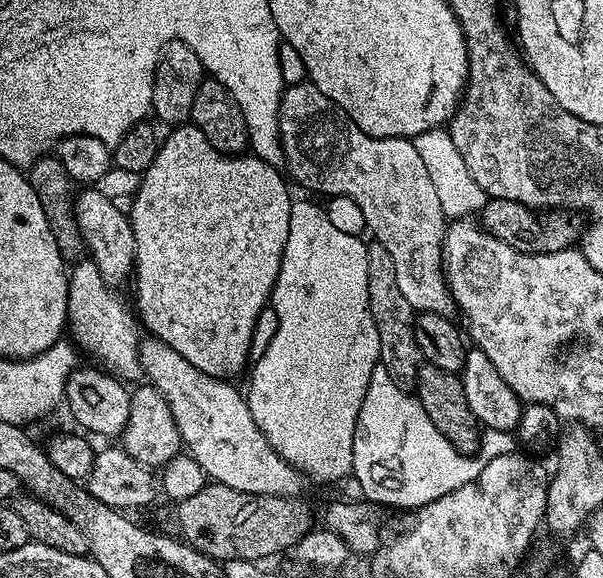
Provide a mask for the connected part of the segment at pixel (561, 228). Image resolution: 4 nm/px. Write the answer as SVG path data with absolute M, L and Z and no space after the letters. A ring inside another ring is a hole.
M486 198L485 207L479 212L479 222L492 235L505 243L513 244L515 249L528 255L567 251L580 240L583 230L583 219L580 214L569 209L549 209L544 212L545 219L540 219L537 215L540 214L534 208L522 203Z

